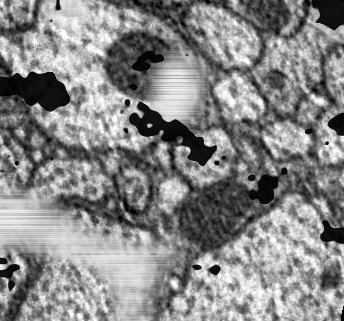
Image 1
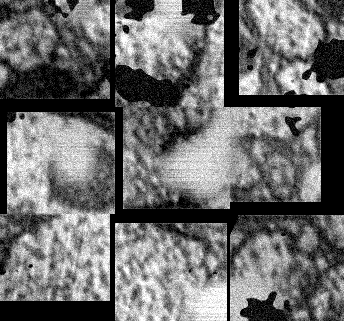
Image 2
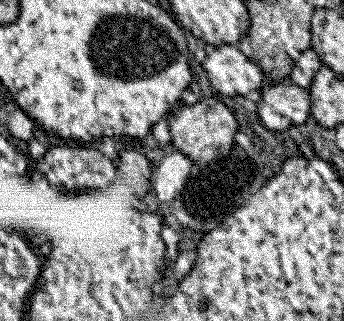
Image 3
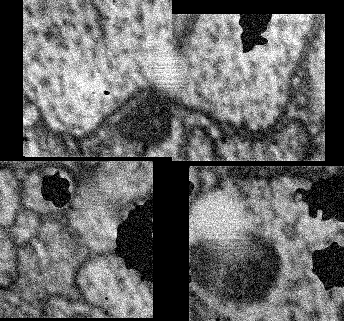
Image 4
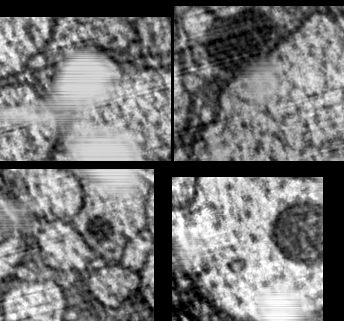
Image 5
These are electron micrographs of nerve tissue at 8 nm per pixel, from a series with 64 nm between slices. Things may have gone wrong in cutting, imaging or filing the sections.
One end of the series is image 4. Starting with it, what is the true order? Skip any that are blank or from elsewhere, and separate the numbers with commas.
4, 3, 2, 1, 5

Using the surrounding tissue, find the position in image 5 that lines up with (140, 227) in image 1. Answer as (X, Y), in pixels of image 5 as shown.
(165, 73)

